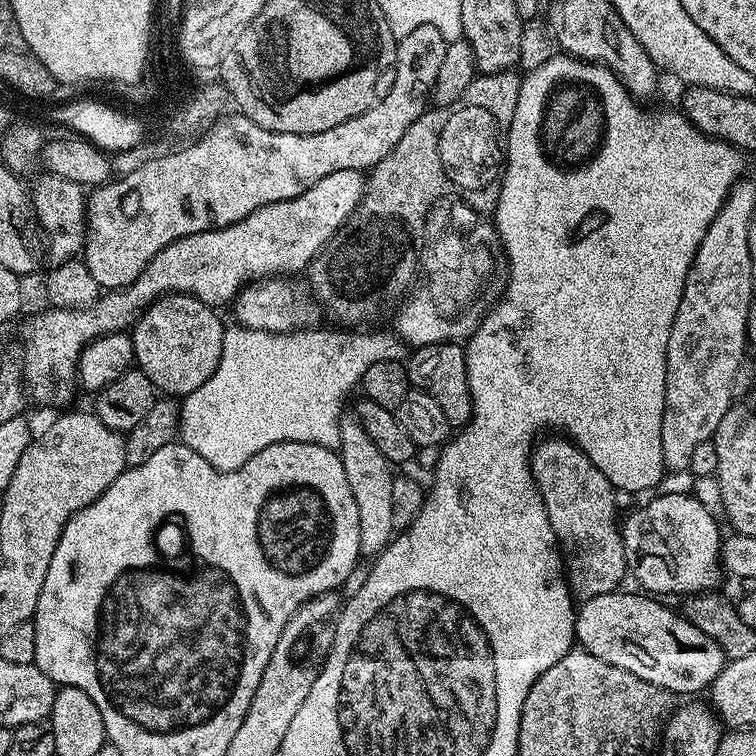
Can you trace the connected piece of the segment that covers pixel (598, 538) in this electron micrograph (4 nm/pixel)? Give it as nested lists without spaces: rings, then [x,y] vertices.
[[[556,438],[560,440],[544,440],[541,439],[539,443],[532,449],[532,477],[534,482],[538,486],[540,496],[544,499],[544,505],[546,506],[546,514],[550,518],[550,526],[554,530],[556,535],[556,544],[558,545],[564,562],[564,571],[566,573],[566,579],[568,581],[569,588],[572,589],[573,597],[577,601],[583,602],[590,598],[598,598],[598,594],[610,594],[617,591],[621,587],[620,584],[624,580],[624,572],[629,571],[628,559],[624,553],[624,540],[620,536],[621,525],[618,523],[618,516],[616,520],[616,496],[618,497],[617,489],[613,488],[610,481],[606,478],[606,474],[602,474],[602,470],[598,470],[598,466],[594,466],[594,462],[590,462],[590,458],[586,458],[584,451],[579,448],[578,445],[572,443],[567,438]]]

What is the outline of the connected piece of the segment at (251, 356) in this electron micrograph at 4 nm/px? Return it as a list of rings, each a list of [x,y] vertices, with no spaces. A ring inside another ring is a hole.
[[[228,326],[222,338],[222,358],[218,370],[198,390],[183,397],[179,439],[219,472],[238,470],[258,450],[278,442],[306,442],[333,450],[340,447],[340,400],[363,381],[366,370],[378,360],[403,361],[406,345],[395,331],[336,330],[340,332],[267,332]]]

